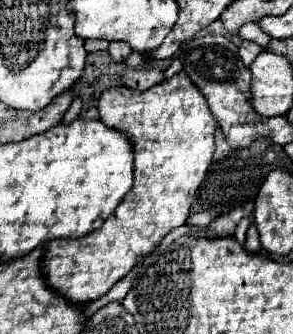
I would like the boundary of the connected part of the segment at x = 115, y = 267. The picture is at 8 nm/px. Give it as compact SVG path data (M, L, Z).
M183 70L145 92L131 90L125 86L109 88L101 94L97 110L99 120L105 126L121 130L131 140L135 154L133 188L125 194L113 216L105 220L105 226L101 226L101 230L95 230L93 234L89 234L89 238L61 238L61 242L47 242L41 258L41 270L47 286L51 286L51 290L61 294L65 300L81 306L107 294L119 280L123 280L137 266L141 258L151 254L173 228L185 224L195 194L205 180L215 152L213 134L217 120L211 114L205 96L193 86L193 82Z

